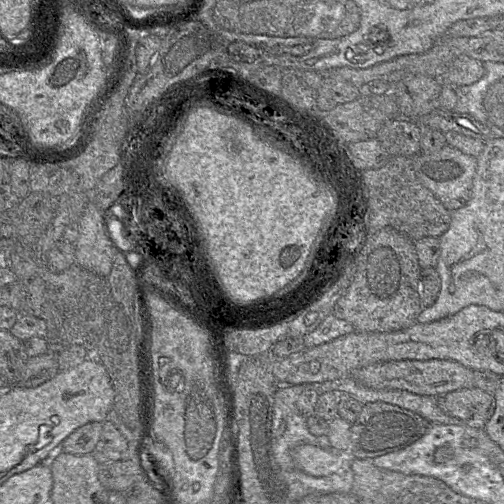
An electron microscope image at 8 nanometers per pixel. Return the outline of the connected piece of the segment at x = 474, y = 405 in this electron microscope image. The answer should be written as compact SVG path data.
M468 387L436 397L438 407L465 426L484 429L495 410L493 394Z

